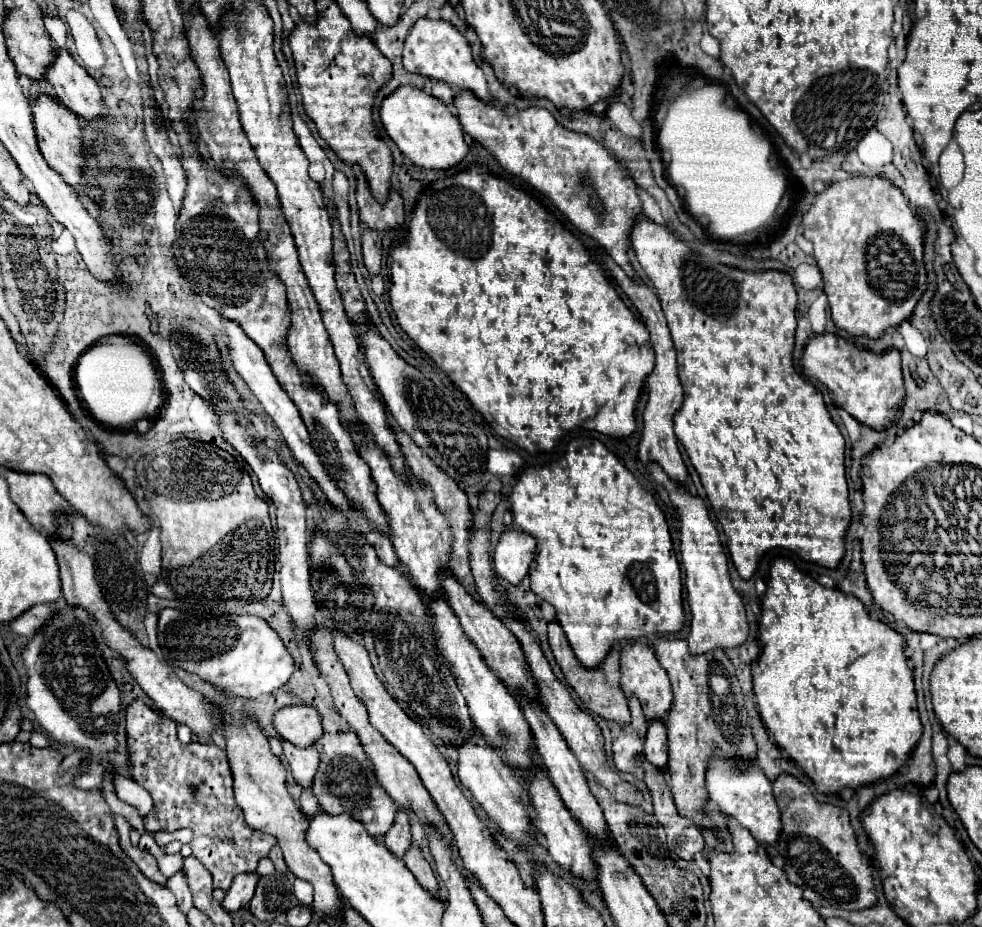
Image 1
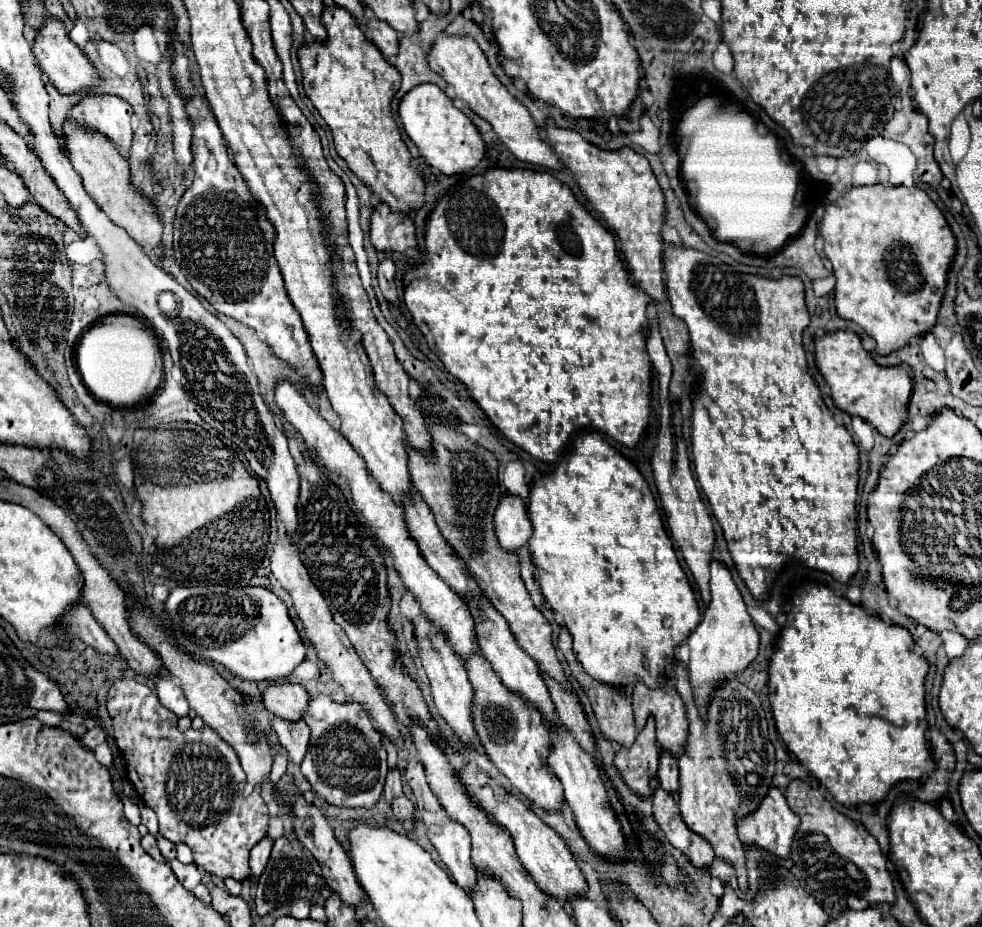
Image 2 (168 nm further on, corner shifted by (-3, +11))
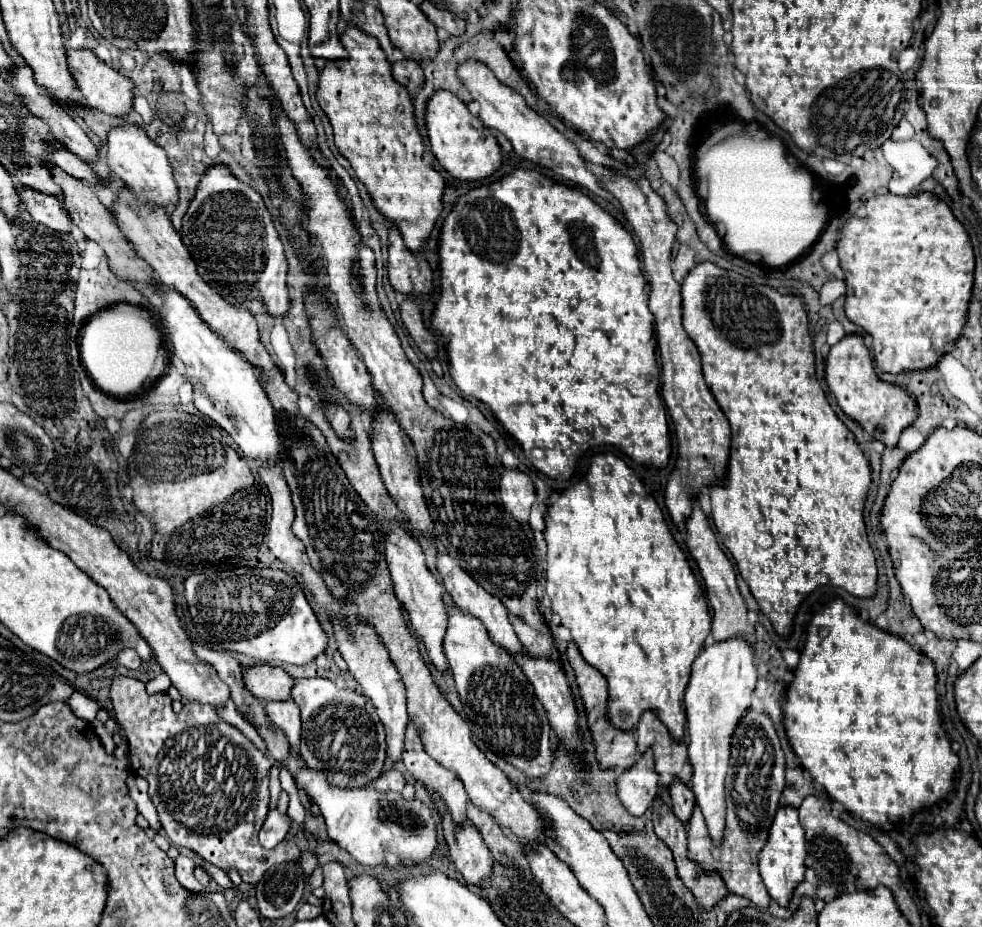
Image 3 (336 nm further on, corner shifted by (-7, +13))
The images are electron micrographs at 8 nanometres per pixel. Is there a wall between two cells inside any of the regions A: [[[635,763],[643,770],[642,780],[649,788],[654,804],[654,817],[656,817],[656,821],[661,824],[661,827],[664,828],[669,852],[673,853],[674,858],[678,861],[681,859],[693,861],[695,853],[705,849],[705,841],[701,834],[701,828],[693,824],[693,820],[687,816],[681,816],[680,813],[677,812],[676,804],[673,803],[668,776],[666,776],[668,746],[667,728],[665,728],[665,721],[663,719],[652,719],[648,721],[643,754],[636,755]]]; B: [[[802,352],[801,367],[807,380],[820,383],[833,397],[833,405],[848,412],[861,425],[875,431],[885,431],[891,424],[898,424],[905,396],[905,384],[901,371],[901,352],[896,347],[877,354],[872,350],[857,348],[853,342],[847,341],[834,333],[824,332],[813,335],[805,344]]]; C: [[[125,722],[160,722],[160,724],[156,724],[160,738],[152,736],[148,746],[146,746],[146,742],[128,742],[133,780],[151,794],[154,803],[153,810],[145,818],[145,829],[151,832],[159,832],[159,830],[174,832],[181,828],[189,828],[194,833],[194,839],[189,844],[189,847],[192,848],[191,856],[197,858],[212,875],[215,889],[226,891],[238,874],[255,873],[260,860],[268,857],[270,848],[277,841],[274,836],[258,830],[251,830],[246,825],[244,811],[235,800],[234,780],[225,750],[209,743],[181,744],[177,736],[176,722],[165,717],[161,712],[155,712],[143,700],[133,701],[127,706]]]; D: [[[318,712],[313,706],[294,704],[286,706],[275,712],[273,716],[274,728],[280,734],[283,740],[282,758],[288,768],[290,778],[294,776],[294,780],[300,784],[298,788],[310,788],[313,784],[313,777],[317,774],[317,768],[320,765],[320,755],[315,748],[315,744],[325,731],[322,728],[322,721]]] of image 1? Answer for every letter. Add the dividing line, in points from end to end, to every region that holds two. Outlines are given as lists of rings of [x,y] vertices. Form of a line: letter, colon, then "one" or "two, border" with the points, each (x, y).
A: two, border (643, 754), (651, 763), (665, 771)
B: one
C: one
D: two, border (283, 741), (287, 740), (298, 747), (314, 746)

